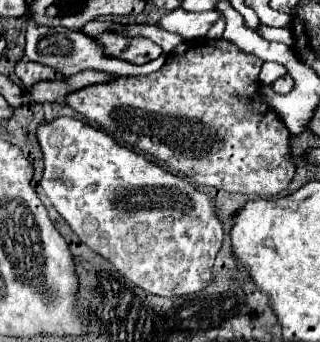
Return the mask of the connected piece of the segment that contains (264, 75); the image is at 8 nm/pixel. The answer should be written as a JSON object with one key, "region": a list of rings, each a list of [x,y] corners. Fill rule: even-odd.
{"region":[[[265,62],[263,68],[261,68],[259,78],[261,78],[263,84],[269,86],[269,84],[273,84],[279,76],[285,76],[285,74],[287,74],[285,66],[281,66],[281,64],[277,64],[277,62]]]}

